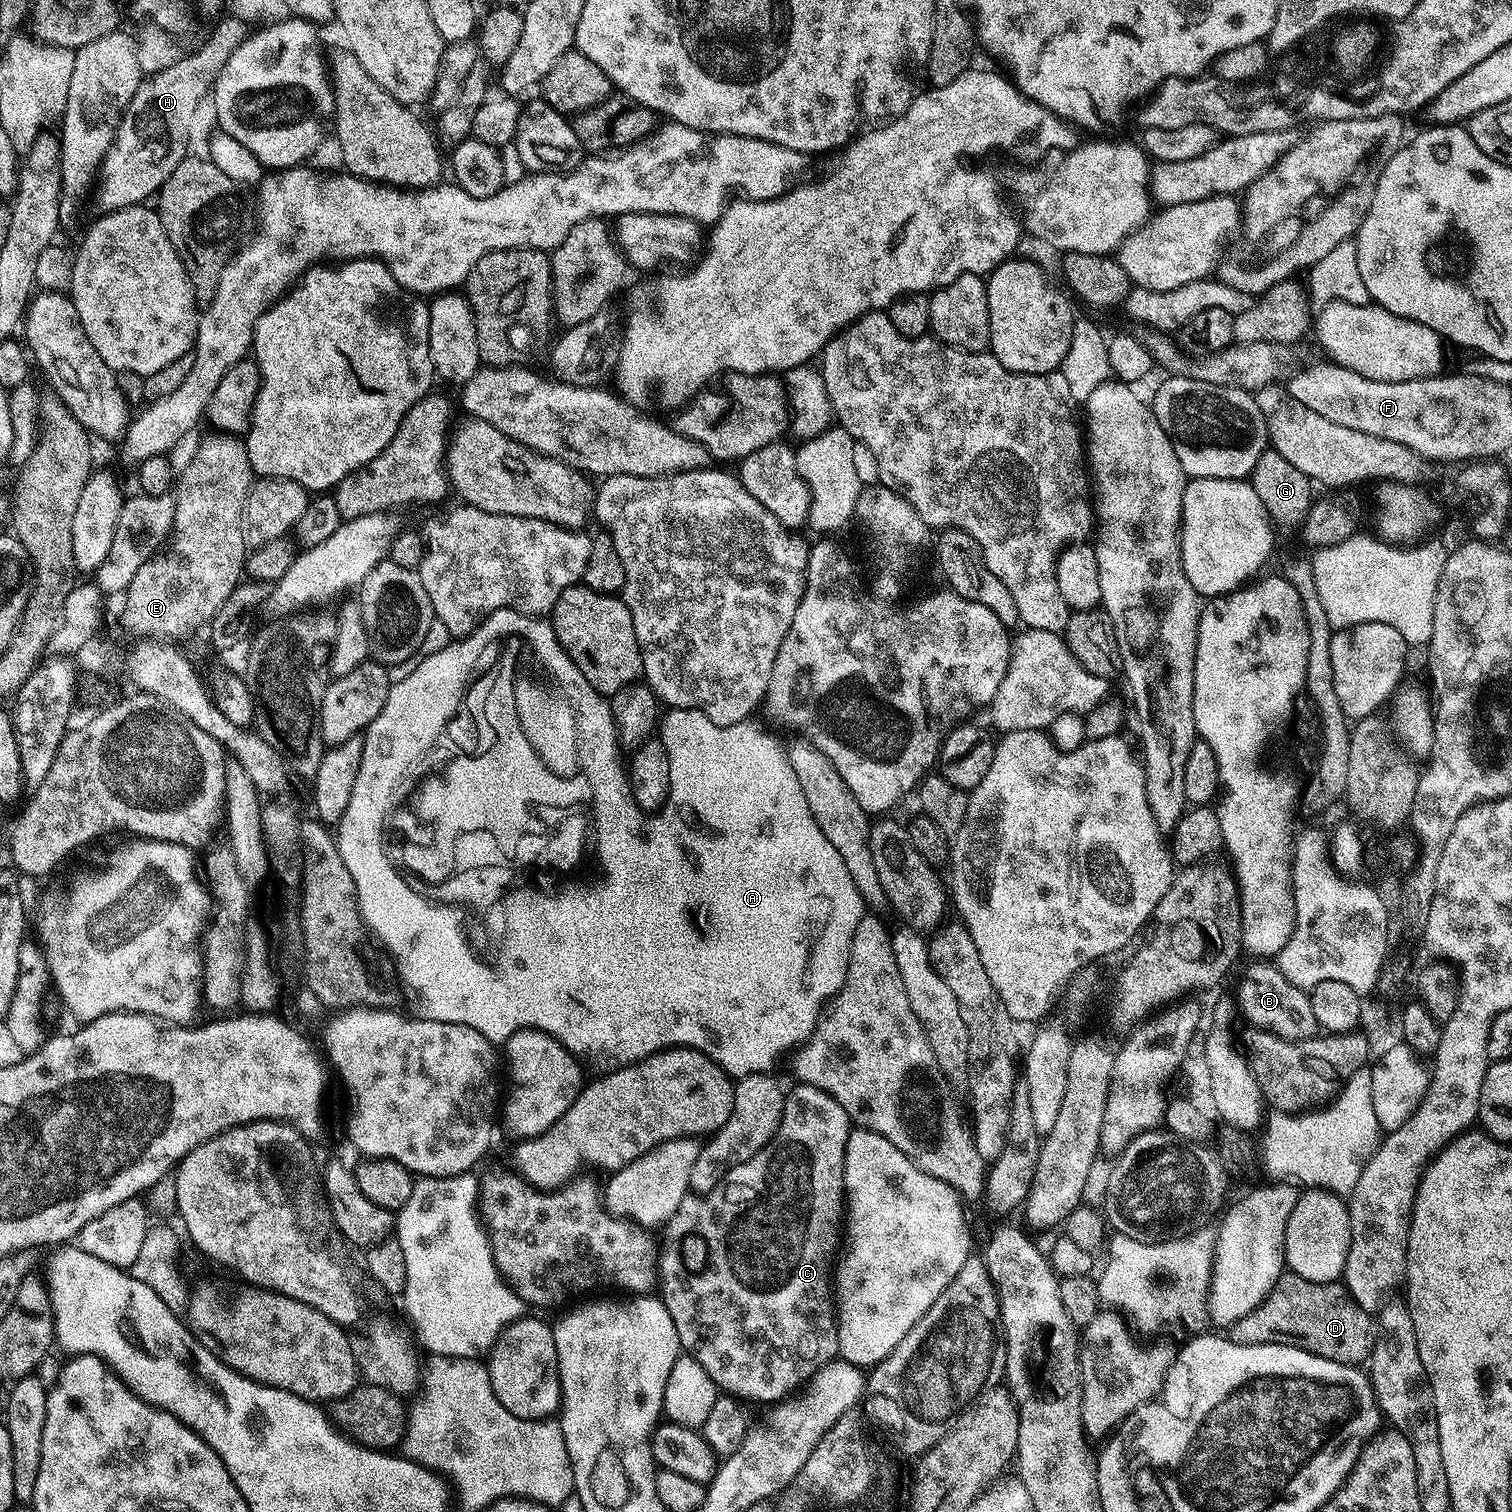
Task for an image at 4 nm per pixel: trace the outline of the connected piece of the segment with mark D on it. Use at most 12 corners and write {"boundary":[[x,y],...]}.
{"boundary":[[1282,1272],[1230,1327],[1236,1344],[1294,1346],[1353,1366],[1373,1313],[1343,1283]]}

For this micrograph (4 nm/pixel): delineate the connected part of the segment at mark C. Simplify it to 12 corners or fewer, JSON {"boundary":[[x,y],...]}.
{"boundary":[[797,1083],[772,1139],[658,1240],[721,1393],[772,1405],[840,1351],[850,1121]]}

